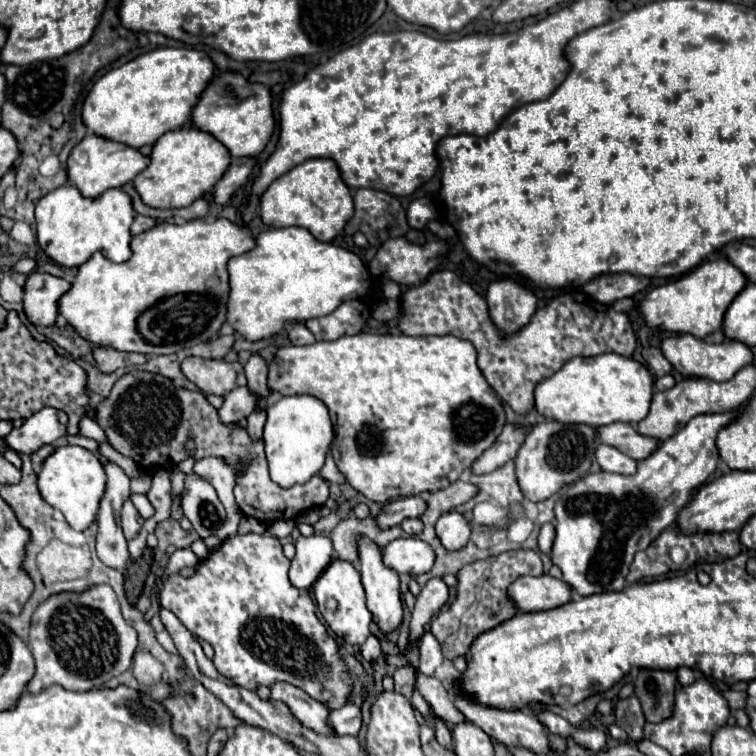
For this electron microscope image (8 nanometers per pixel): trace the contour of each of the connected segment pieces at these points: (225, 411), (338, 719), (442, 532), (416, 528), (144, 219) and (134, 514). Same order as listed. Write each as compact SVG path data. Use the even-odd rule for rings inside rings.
M242 386L224 396L224 404L218 410L218 418L222 424L236 424L238 420L250 416L254 408L256 408L256 398L252 396L252 392L248 392L246 386Z
M348 702L342 708L332 710L330 724L332 724L332 728L336 728L336 734L356 736L360 732L360 726L362 726L362 712L358 706Z
M446 512L436 522L436 534L446 550L460 550L470 540L470 524L460 512Z
M420 518L404 520L400 526L402 526L402 530L404 530L406 534L410 534L410 536L418 536L418 534L422 532L422 528L424 528L424 524L422 524L422 520L420 520Z
M136 216L134 218L134 224L132 224L132 234L140 234L140 232L146 232L150 228L156 226L156 220L148 218L148 216Z
M128 500L124 504L124 508L122 508L122 528L124 528L124 536L128 540L136 538L138 532L140 532L140 528L142 528L142 524L144 524L144 518L138 514L138 510L134 508L134 504Z

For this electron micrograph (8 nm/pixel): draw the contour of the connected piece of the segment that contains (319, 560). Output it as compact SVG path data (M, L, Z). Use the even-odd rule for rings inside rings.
M320 534L300 536L296 542L296 556L290 566L290 582L296 588L310 590L318 576L332 562L332 540Z

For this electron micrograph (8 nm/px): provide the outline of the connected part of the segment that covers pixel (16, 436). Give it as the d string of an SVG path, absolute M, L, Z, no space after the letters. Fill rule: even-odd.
M42 408L30 416L20 428L12 428L4 442L10 450L20 454L34 454L40 446L52 444L66 436L68 416L56 408Z

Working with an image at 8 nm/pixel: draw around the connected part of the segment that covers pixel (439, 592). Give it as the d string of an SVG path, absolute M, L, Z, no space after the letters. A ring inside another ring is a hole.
M436 578L430 580L420 596L416 598L416 606L412 610L412 620L410 620L410 638L408 638L408 646L416 646L424 634L424 626L430 622L430 618L448 602L450 590L448 586Z

